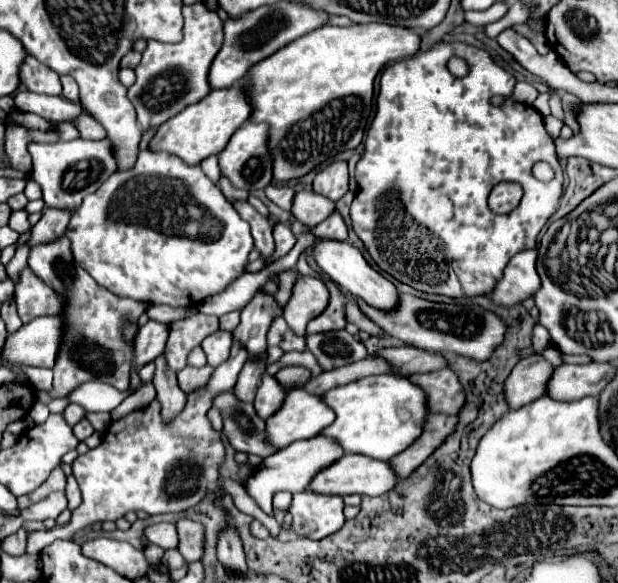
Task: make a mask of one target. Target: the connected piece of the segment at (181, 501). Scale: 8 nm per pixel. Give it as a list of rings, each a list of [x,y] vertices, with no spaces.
[[[234,341],[230,357],[214,371],[214,377],[204,389],[188,395],[186,409],[170,425],[162,423],[160,405],[156,399],[148,407],[126,415],[118,423],[112,423],[104,441],[96,449],[78,455],[72,463],[74,477],[82,491],[82,503],[74,509],[70,523],[48,531],[30,531],[26,551],[40,553],[56,539],[72,539],[78,529],[98,521],[116,521],[128,511],[144,511],[148,515],[170,511],[180,513],[202,501],[210,485],[218,483],[220,463],[224,459],[222,435],[212,429],[206,411],[210,409],[216,393],[234,389],[246,359],[246,349],[242,343]]]

